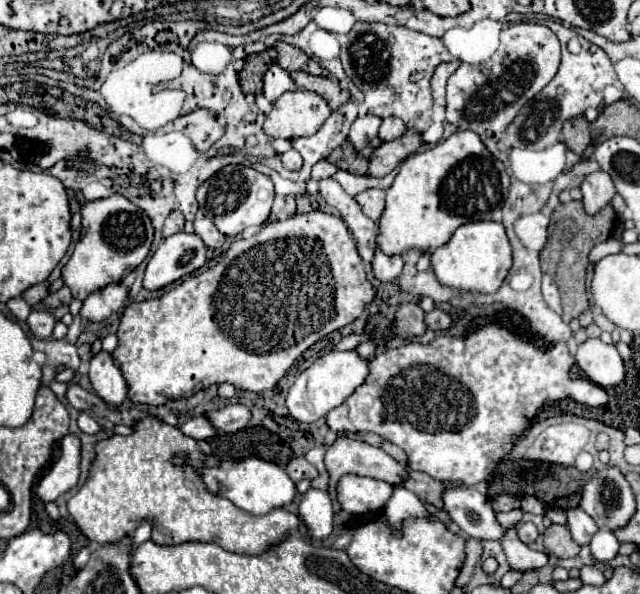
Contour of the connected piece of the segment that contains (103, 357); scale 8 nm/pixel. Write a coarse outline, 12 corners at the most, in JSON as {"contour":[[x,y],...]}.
{"contour":[[98,351],[90,359],[90,383],[108,405],[126,397],[126,381],[112,355]]}

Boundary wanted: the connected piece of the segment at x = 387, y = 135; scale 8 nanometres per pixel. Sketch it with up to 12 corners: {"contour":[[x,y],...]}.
{"contour":[[388,117],[380,125],[380,139],[392,141],[406,133],[406,123]]}

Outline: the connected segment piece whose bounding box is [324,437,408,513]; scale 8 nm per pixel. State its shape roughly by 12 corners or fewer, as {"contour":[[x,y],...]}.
{"contour":[[340,437],[326,447],[334,511],[336,483],[356,473],[390,485],[408,479],[406,467],[362,439]]}

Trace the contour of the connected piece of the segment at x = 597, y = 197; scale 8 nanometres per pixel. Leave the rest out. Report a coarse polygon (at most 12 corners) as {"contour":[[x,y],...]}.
{"contour":[[606,171],[590,173],[580,185],[584,209],[598,213],[616,193]]}

